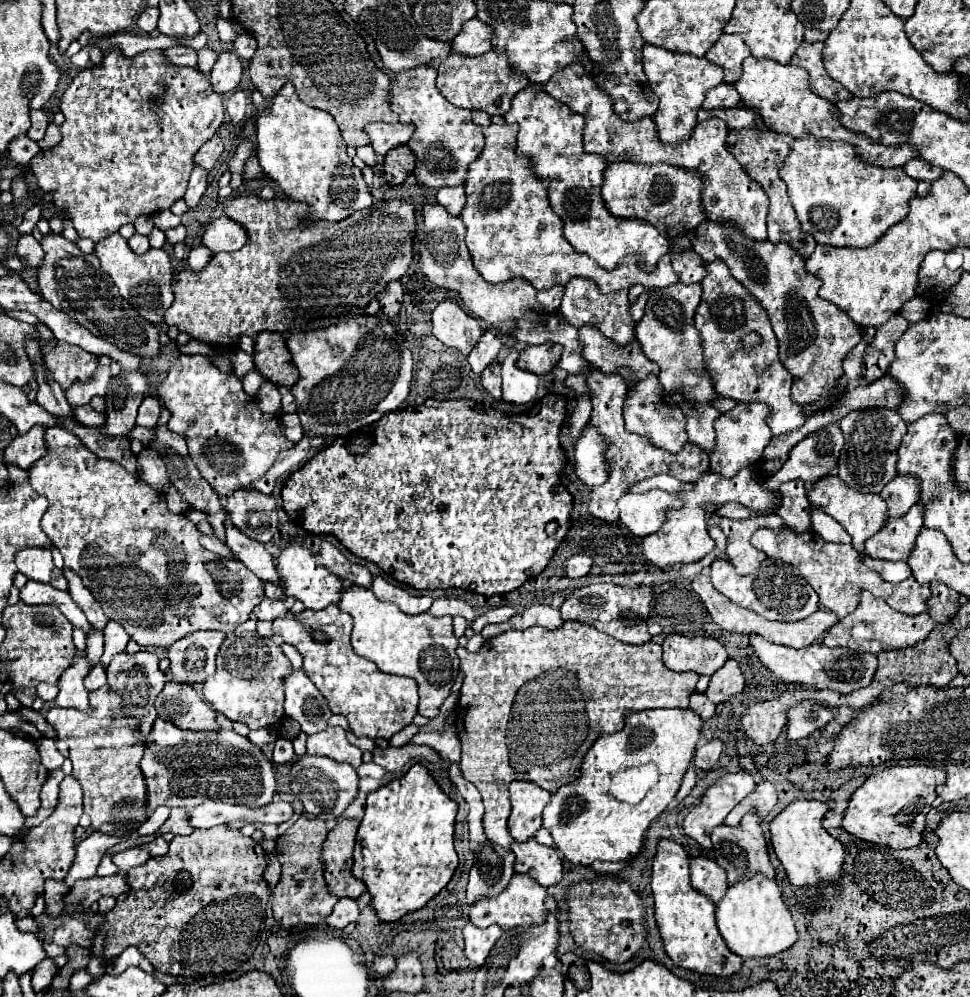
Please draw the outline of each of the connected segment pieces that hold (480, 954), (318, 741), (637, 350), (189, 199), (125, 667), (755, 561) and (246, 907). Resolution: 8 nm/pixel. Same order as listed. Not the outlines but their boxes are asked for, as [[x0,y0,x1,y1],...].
[[464,924,502,966],[306,726,362,768],[580,326,658,380],[184,164,208,208],[106,650,166,736],[708,514,784,574],[92,826,270,978]]

